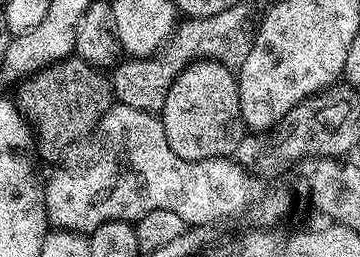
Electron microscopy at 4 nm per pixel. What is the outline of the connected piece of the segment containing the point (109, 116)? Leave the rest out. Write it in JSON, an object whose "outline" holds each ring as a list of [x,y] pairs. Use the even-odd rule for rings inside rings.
{"outline":[[[113,104],[112,107],[99,118],[99,121],[93,125],[90,133],[79,141],[73,142],[71,146],[63,151],[63,154],[64,163],[62,163],[49,178],[46,178],[46,181],[43,183],[44,203],[46,204],[48,220],[49,223],[58,230],[70,230],[87,236],[107,222],[132,220],[139,215],[145,214],[146,212],[154,212],[155,210],[169,210],[170,212],[175,212],[178,216],[182,216],[182,220],[189,227],[207,227],[209,225],[208,222],[216,222],[222,218],[228,218],[234,215],[238,210],[244,209],[252,200],[253,181],[249,178],[249,175],[244,173],[244,170],[241,169],[235,160],[232,158],[182,160],[182,156],[174,156],[174,148],[170,148],[170,144],[166,140],[166,132],[164,131],[164,126],[160,123],[159,117],[155,114],[138,112],[138,108]]]}

